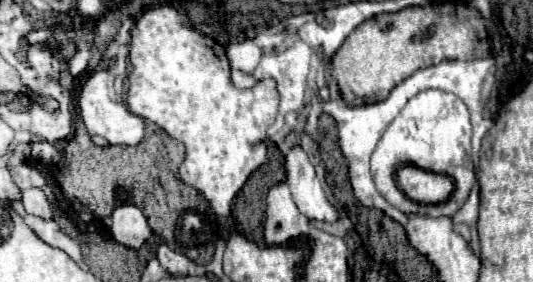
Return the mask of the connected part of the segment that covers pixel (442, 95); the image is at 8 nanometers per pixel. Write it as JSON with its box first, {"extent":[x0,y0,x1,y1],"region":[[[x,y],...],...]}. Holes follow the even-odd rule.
{"extent":[371,90,477,218],"region":[[[425,90],[425,92],[419,92],[417,96],[413,96],[413,100],[409,100],[405,104],[405,108],[401,110],[401,114],[389,124],[387,132],[383,134],[383,138],[379,140],[379,144],[371,156],[371,174],[373,174],[375,186],[381,192],[381,196],[389,204],[393,204],[397,210],[401,210],[403,214],[453,218],[459,212],[459,208],[465,204],[471,188],[477,182],[475,166],[473,166],[469,152],[471,152],[471,120],[469,120],[469,110],[465,108],[465,104],[451,92]],[[407,164],[453,178],[455,190],[453,190],[451,198],[443,204],[433,204],[433,206],[411,202],[399,190],[399,184],[395,180],[395,170],[399,166],[407,166]]]}

